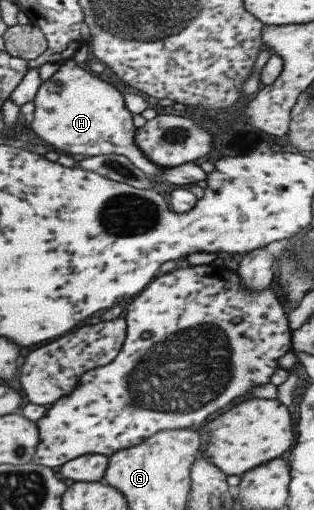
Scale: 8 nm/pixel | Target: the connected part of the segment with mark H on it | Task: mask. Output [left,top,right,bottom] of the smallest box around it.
[29,58,161,175]

